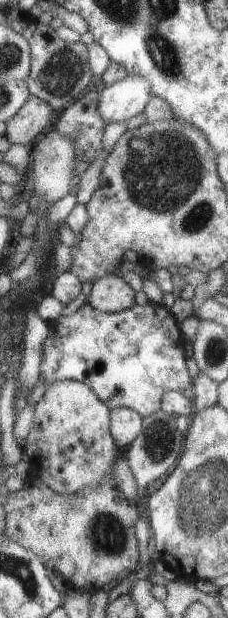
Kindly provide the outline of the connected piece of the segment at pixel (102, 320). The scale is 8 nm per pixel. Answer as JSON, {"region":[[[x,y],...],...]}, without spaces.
{"region":[[[89,301],[71,315],[57,316],[47,324],[48,336],[42,345],[39,374],[49,385],[61,379],[77,379],[89,385],[111,409],[129,407],[136,409],[143,417],[162,409],[167,392],[181,391],[189,399],[194,399],[196,395],[194,378],[187,367],[185,341],[179,323],[175,321],[171,311],[158,303],[135,304],[125,311],[105,313],[95,309]]]}

